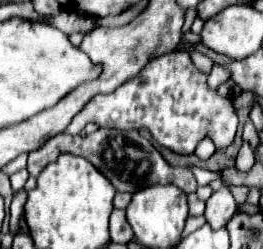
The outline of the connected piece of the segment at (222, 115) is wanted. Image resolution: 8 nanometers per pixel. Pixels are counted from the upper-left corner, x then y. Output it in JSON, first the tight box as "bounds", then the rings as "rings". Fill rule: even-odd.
{"bounds":[67,50,239,154],"rings":[[[179,50],[151,60],[139,76],[123,82],[115,92],[93,96],[83,112],[73,117],[67,132],[79,134],[87,122],[117,130],[147,128],[163,148],[175,154],[193,154],[203,138],[213,140],[215,150],[223,150],[233,142],[239,124],[231,98],[223,98],[215,90],[209,90],[207,74],[191,62],[187,52]]]}

